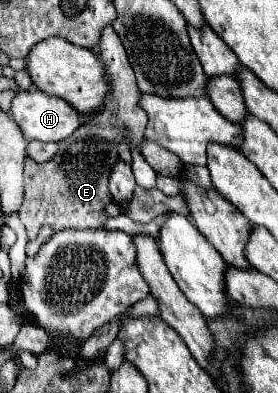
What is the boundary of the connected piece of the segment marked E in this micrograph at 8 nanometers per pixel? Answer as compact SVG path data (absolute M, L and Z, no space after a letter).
M112 26L104 28L104 36L100 40L100 58L106 62L106 74L110 78L110 96L108 100L104 102L104 108L100 112L96 112L86 124L88 128L78 128L68 140L62 140L58 142L58 152L52 160L44 162L44 164L38 164L34 162L32 158L26 158L26 170L24 170L24 182L26 182L26 194L24 194L24 208L20 208L20 222L24 224L26 228L26 234L28 234L28 240L36 240L40 230L44 226L50 226L52 228L52 234L54 232L60 232L60 230L92 230L92 228L106 228L106 204L112 202L112 194L108 190L108 178L110 178L110 172L112 168L116 166L120 154L118 154L118 146L124 142L128 144L130 148L132 146L140 146L142 138L144 138L144 128L146 128L146 114L144 110L140 108L140 90L138 90L138 84L136 84L136 76L134 76L134 70L128 62L128 56L126 56L126 50L118 38L118 34L114 32Z

